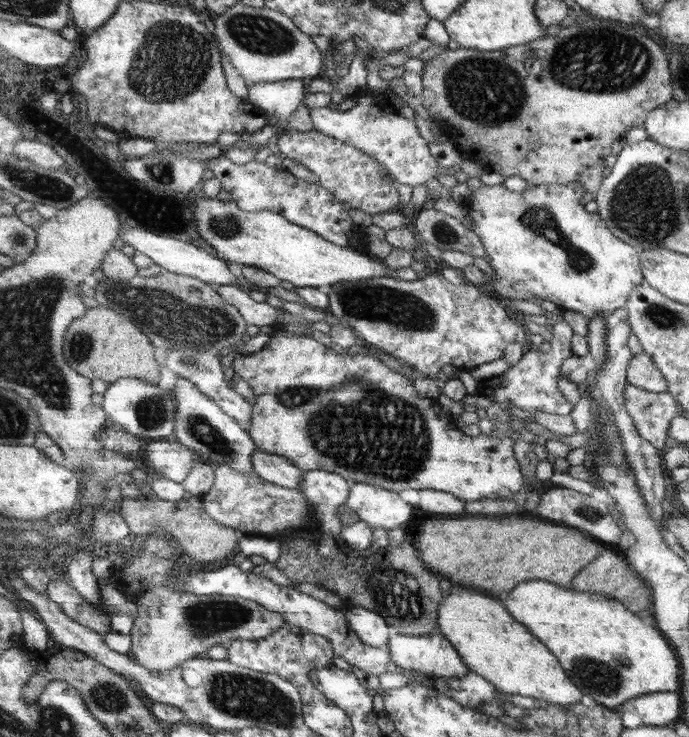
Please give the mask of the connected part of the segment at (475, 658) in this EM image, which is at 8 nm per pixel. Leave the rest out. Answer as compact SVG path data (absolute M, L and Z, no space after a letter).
M455 586L453 592L445 596L443 606L439 606L438 615L440 631L454 644L467 667L497 686L500 692L531 696L544 705L571 706L583 698L582 687L563 669L558 655L553 654L527 626L513 618L503 602Z

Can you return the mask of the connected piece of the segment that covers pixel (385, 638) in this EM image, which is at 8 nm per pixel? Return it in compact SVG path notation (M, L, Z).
M361 607L345 608L345 612L351 629L364 644L378 648L389 646L394 629L381 614Z

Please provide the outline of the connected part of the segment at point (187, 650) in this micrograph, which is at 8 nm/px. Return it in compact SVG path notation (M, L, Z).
M151 588L138 595L139 617L135 619L131 652L141 666L149 669L151 673L163 673L177 669L184 662L192 658L206 656L209 648L221 645L227 646L231 641L262 640L285 626L286 621L281 614L268 612L258 602L241 597L226 597L214 594L211 596L198 595L173 588Z

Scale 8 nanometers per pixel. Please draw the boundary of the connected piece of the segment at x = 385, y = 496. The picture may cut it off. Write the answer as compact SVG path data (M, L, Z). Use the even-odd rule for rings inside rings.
M357 482L351 487L346 506L371 528L389 530L405 527L403 524L411 520L411 514L415 510L397 492L363 482Z

